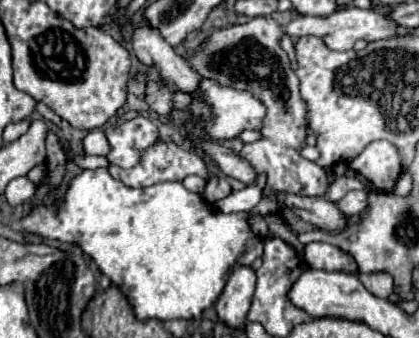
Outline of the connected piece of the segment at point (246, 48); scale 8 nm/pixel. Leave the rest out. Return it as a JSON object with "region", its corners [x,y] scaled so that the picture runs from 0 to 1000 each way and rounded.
{"region":[[[611,50],[587,74],[554,74],[516,92],[492,127],[468,139],[468,163],[453,186],[477,222],[563,263],[597,263],[630,299],[630,411],[587,423],[573,464],[587,470],[616,512],[640,512],[640,559],[649,553],[659,565],[768,583],[783,565],[778,506],[711,453],[711,435],[726,429],[730,411],[730,317],[711,281],[711,228],[692,204],[683,151],[668,139],[668,109],[673,80],[654,56]]]}

